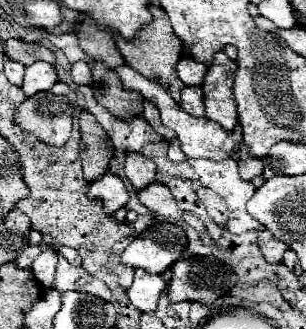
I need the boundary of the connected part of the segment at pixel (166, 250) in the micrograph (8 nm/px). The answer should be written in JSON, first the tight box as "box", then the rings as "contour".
{"box":[121,223,187,275],"contour":[[[153,223],[129,243],[121,253],[121,261],[133,269],[145,269],[147,273],[159,275],[179,261],[185,247],[187,237],[181,227],[173,223]]]}

